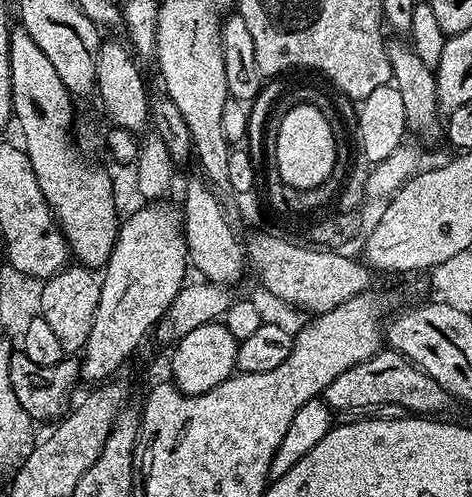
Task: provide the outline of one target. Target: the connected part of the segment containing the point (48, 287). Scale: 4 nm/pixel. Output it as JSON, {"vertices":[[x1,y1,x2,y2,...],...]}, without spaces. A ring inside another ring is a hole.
{"vertices":[[71,263,56,275,42,281,40,316,49,324,57,336,66,355,78,355,92,335,92,323,96,319,96,307,100,303,101,280,94,277,95,270,81,263],[78,353,78,354,74,354]]}

